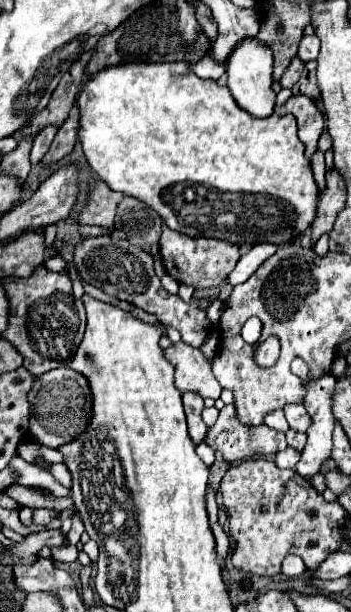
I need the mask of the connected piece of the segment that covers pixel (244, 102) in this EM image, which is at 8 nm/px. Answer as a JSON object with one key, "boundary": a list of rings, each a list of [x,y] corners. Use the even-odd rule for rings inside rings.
{"boundary":[[[247,38],[243,40],[229,56],[227,60],[227,86],[235,98],[235,102],[253,114],[255,118],[265,118],[273,114],[275,108],[275,92],[271,88],[273,84],[273,54],[267,46],[259,44],[257,38]]]}

